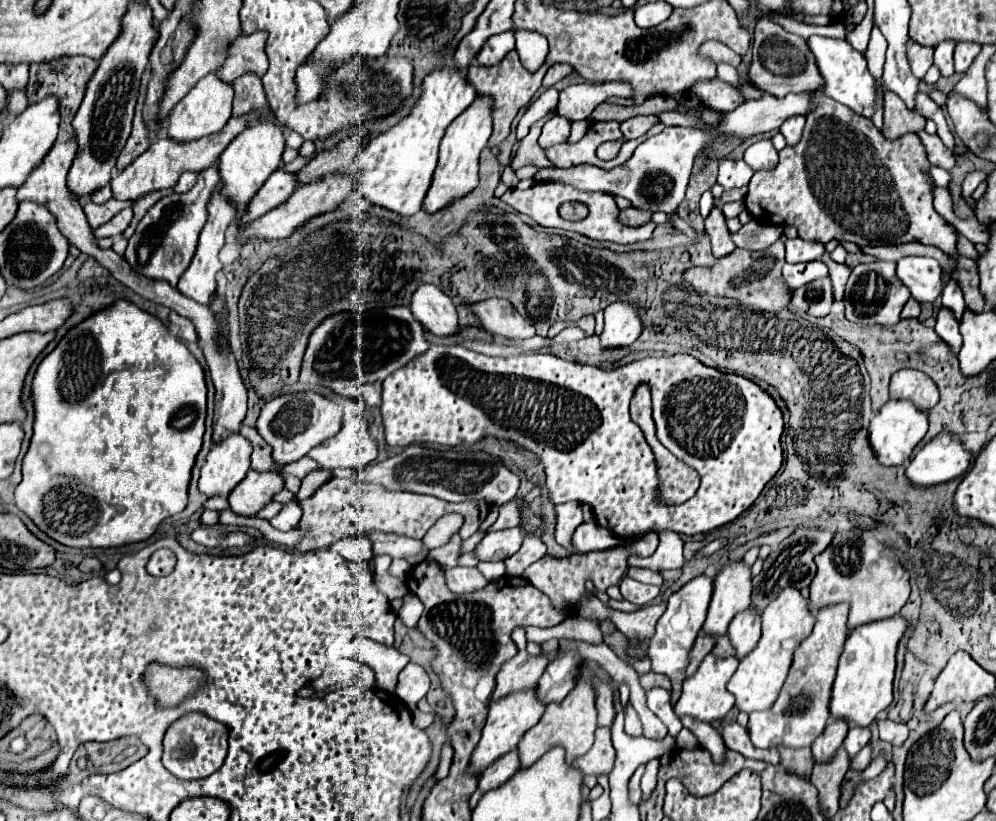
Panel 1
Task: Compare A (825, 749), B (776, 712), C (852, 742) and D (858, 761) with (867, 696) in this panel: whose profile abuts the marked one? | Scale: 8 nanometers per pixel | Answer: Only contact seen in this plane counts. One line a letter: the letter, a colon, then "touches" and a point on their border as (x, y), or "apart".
A: touches (841, 721)
B: touches (835, 676)
C: touches (859, 726)
D: apart

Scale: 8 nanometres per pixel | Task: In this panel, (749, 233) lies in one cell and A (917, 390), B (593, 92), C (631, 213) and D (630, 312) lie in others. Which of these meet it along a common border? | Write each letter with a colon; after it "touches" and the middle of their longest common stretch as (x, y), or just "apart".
A: apart
B: apart
C: apart
D: apart

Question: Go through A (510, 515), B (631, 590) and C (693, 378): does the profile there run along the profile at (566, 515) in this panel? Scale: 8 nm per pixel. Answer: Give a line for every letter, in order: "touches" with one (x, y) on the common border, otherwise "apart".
A: apart
B: apart
C: touches (568, 501)

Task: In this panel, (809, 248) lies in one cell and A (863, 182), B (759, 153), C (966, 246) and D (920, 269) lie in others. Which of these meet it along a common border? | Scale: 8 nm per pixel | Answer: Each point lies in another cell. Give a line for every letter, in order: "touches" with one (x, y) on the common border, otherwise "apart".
A: touches (811, 239)
B: apart
C: apart
D: apart

